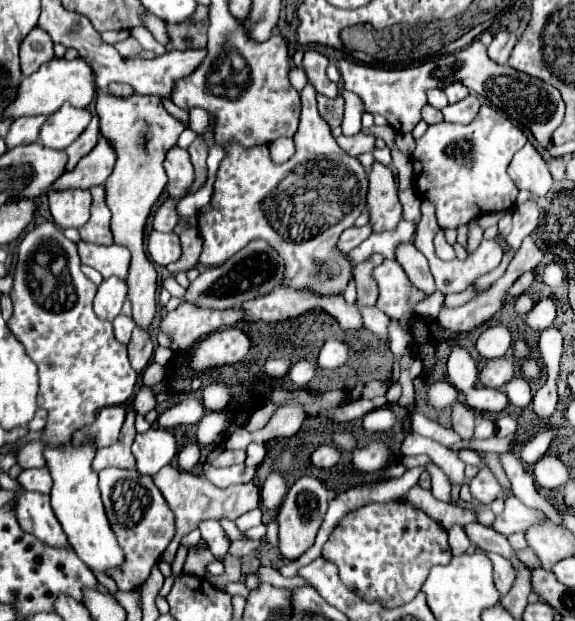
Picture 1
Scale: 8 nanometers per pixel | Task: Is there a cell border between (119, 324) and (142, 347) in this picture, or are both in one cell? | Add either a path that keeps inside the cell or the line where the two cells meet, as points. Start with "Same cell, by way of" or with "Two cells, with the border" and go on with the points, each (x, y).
Two cells, with the border (127, 346), (130, 344), (130, 339), (132, 338), (132, 331), (137, 326)

